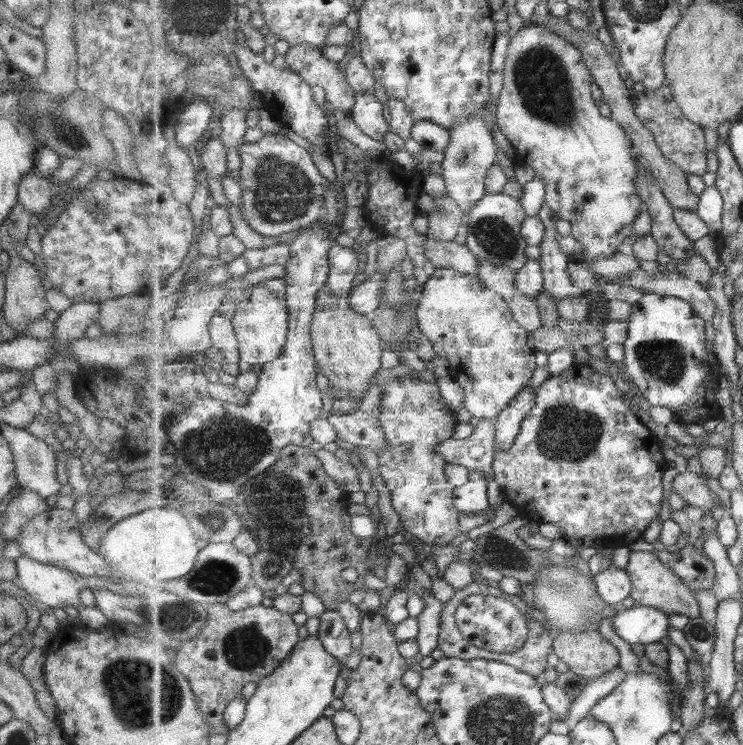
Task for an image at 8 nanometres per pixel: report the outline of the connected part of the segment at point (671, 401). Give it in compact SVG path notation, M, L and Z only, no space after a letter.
M661 293L644 294L633 304L632 315L627 322L628 340L624 345L623 363L627 368L633 382L637 384L644 398L652 406L666 406L677 414L677 418L686 424L705 424L707 420L713 420L713 416L719 418L721 408L717 404L717 388L721 374L715 374L720 370L720 362L715 356L709 358L707 354L707 332L705 332L705 319L699 315L694 306L682 298L662 295Z

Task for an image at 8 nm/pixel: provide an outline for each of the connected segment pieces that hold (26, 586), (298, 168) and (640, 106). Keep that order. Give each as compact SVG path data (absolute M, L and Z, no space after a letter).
M23 555L13 562L17 571L17 587L27 592L35 602L51 609L80 606L79 592L84 588L80 575Z
M266 133L259 142L243 143L240 146L240 153L242 167L239 185L242 190L242 214L255 232L276 239L281 234L305 229L323 218L325 192L331 189L331 185L329 186L329 180L319 172L309 149L302 148L285 136Z
M665 83L659 88L644 88L642 91L633 92L632 101L636 115L655 135L655 140L666 158L678 164L688 175L702 175L707 172L709 160L707 160L707 140L703 127L687 118L670 84Z

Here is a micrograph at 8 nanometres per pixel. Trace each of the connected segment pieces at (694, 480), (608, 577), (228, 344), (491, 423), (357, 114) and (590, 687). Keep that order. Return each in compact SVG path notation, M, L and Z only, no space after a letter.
M684 471L677 474L672 487L683 498L686 506L701 507L706 512L717 508L718 502L715 502L711 490L699 473Z
M614 566L594 575L594 581L602 599L615 607L620 607L620 602L629 596L631 597L634 587L626 569L619 569Z
M217 312L210 324L210 334L213 347L222 353L225 361L235 366L241 364L239 340L232 320Z
M480 419L473 428L473 433L466 439L452 439L442 442L438 451L449 464L467 467L470 471L484 472L489 479L488 496L490 506L503 506L507 501L502 495L502 488L494 479L493 461L497 444L496 420Z
M367 91L356 95L356 103L351 110L351 117L356 126L372 139L381 142L390 131L390 121L385 120L383 106L385 103L379 102L373 91Z
M617 667L615 671L589 681L581 694L573 700L573 707L565 717L565 722L575 728L579 722L590 717L591 710L599 702L613 693L623 681L627 681L627 674L623 668Z

